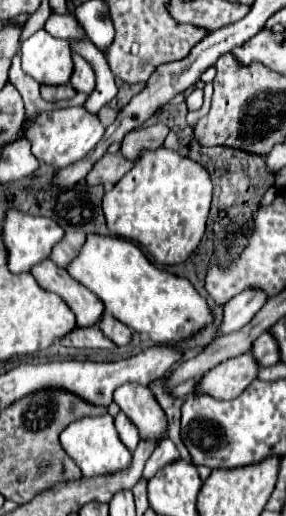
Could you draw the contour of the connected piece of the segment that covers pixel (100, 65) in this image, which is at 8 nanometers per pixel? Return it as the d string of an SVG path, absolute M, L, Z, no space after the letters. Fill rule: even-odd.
M83 36L81 40L71 40L69 44L71 44L71 50L77 52L79 56L83 56L83 58L91 64L91 68L93 68L93 72L95 72L97 86L95 86L95 90L89 94L89 98L87 98L87 102L85 102L85 108L87 108L89 112L97 114L99 108L105 106L105 104L109 104L109 102L115 98L115 94L117 94L117 86L115 86L115 82L113 82L113 74L111 74L111 70L109 70L109 64L107 64L103 52L93 48L93 44L89 42L89 36Z

